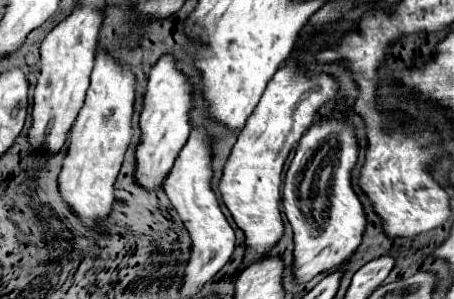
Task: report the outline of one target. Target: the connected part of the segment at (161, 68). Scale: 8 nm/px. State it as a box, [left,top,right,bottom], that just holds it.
[134,56,192,192]

